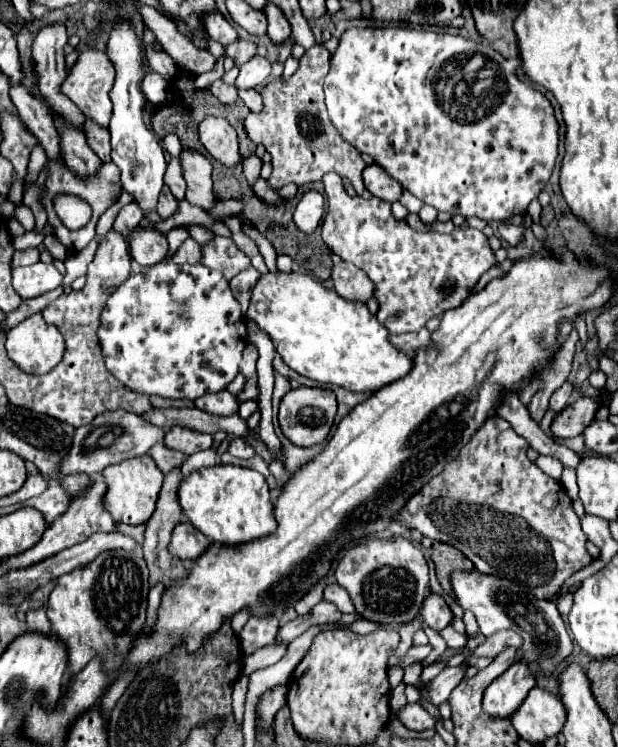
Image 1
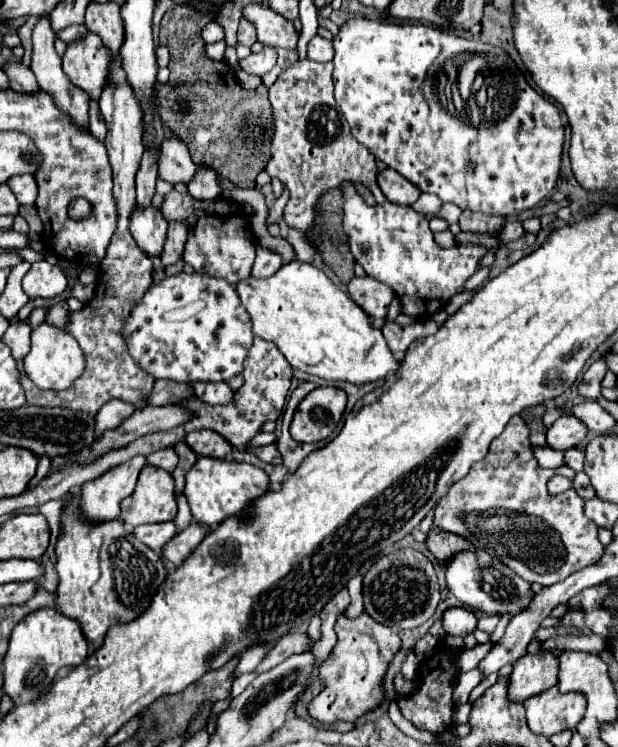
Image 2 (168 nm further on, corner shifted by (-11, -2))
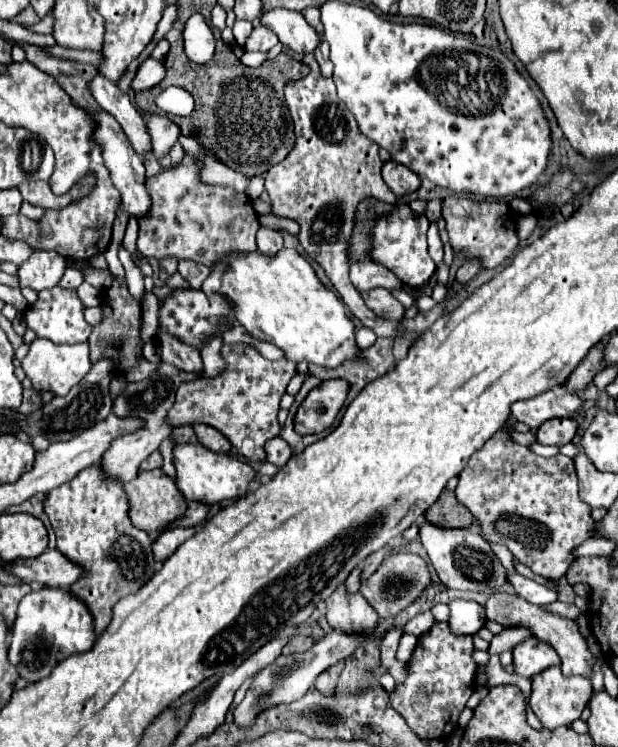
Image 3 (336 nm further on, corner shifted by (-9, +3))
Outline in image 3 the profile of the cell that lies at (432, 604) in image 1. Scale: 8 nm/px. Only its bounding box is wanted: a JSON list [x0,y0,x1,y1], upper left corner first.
[449,600,485,634]

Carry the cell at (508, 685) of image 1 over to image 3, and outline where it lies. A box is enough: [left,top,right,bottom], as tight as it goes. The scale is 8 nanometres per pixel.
[513,636,561,678]

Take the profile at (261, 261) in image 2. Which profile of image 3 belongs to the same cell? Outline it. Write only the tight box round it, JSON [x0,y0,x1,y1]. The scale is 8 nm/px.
[257,226,283,254]

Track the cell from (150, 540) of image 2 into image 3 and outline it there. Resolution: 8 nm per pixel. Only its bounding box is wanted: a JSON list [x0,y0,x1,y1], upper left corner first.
[171,502,209,528]

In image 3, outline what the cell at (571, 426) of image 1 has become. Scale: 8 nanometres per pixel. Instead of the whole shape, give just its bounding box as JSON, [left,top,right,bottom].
[537,418,577,446]

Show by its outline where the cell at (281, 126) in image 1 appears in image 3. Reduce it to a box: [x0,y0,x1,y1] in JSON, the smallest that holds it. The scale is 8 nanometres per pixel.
[265,54,403,338]

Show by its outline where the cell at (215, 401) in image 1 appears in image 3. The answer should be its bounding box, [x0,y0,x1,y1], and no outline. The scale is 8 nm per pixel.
[159,330,203,372]

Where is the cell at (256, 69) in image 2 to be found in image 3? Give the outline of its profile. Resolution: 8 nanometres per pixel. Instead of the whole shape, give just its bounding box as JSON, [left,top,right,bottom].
[245,24,277,52]

